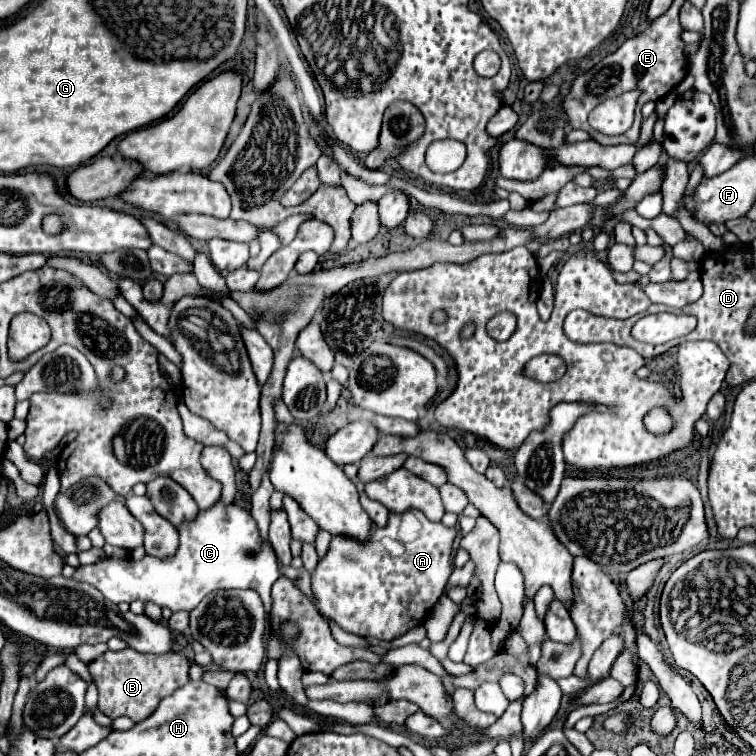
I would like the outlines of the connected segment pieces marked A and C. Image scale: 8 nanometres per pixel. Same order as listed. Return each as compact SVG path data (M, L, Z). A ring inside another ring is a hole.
M406 510L404 514L390 514L384 528L374 526L366 544L360 544L354 538L332 538L328 554L312 572L312 592L318 600L322 616L332 618L348 632L354 632L358 636L368 634L386 642L402 636L412 626L422 624L426 614L434 608L436 600L442 596L452 574L450 558L458 532L458 526L448 528L442 526L442 522L430 522L420 510Z
M216 502L210 510L198 514L196 524L178 526L180 530L180 548L172 558L160 560L152 556L144 556L140 562L126 558L114 560L106 558L102 562L80 566L74 572L74 580L88 582L98 588L110 602L154 602L160 608L170 608L172 612L178 610L192 610L200 604L200 600L214 592L214 590L228 590L228 588L252 588L260 594L266 612L272 610L270 588L280 578L276 554L274 550L260 540L258 526L254 518L240 510L240 506L230 504L224 506Z

